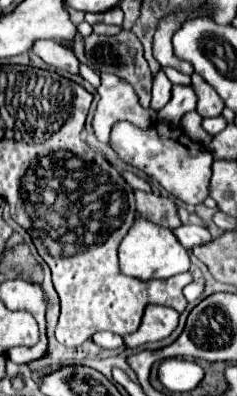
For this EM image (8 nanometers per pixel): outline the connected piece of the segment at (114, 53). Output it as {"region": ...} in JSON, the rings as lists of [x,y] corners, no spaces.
{"region":[[[121,31],[119,35],[107,37],[107,35],[91,35],[85,39],[85,49],[87,49],[87,57],[89,63],[93,65],[95,71],[101,73],[115,73],[121,75],[125,81],[129,81],[133,85],[133,89],[139,95],[141,105],[147,109],[149,101],[151,101],[151,69],[143,57],[143,45],[141,41],[131,33],[131,31]]]}

